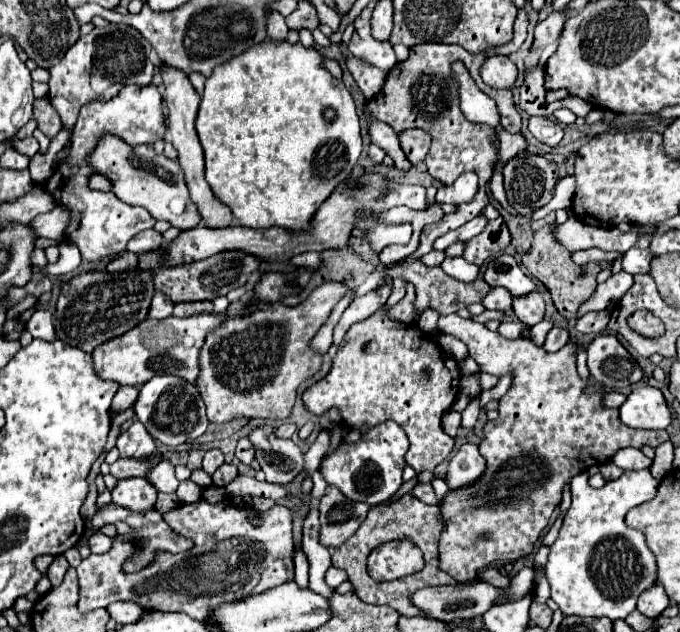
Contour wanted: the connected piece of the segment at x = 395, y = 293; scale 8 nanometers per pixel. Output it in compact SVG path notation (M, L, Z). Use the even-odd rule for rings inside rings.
M395 278L391 284L392 292L387 301L393 302L395 305L405 296L405 282L403 282L403 278Z

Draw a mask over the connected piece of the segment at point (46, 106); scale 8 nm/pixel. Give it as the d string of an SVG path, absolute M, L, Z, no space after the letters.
M39 98L35 100L35 106L33 106L33 118L37 120L37 126L39 130L47 136L47 138L53 138L63 126L61 126L61 120L59 120L59 114L55 112L55 108L49 104L47 98Z

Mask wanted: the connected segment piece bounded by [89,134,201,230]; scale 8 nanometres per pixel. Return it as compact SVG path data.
M107 134L97 142L89 164L93 164L99 174L107 176L113 182L113 194L119 196L119 200L147 208L157 220L167 220L171 226L181 230L195 228L201 222L199 210L195 204L191 204L189 190L183 180L183 170L177 162L167 160L165 154L157 156L151 146L133 148L123 140Z

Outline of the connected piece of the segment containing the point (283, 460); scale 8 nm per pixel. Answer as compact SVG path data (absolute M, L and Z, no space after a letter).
M271 426L253 428L247 438L255 446L255 460L271 484L291 482L303 472L303 454L293 440L275 436Z

